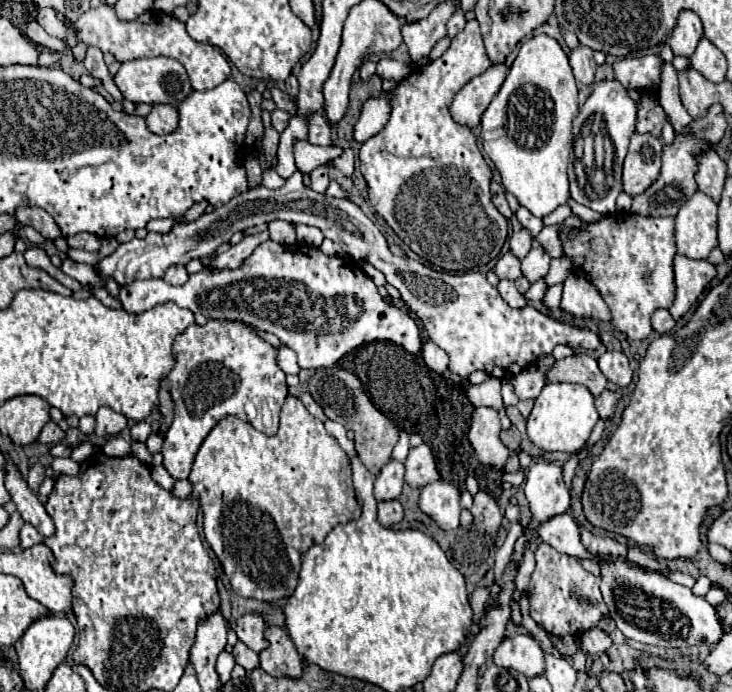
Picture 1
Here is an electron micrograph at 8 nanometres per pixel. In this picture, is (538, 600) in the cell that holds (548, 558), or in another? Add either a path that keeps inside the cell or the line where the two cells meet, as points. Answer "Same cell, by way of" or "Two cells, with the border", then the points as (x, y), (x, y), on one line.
Same cell, by way of (544, 579)

